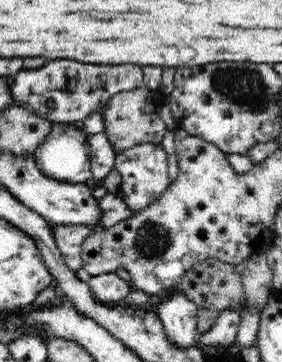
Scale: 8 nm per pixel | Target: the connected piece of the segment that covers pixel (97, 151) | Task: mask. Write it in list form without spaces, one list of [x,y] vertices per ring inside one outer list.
[[[105,131],[87,135],[87,141],[90,147],[92,184],[96,185],[113,171],[117,154]]]

